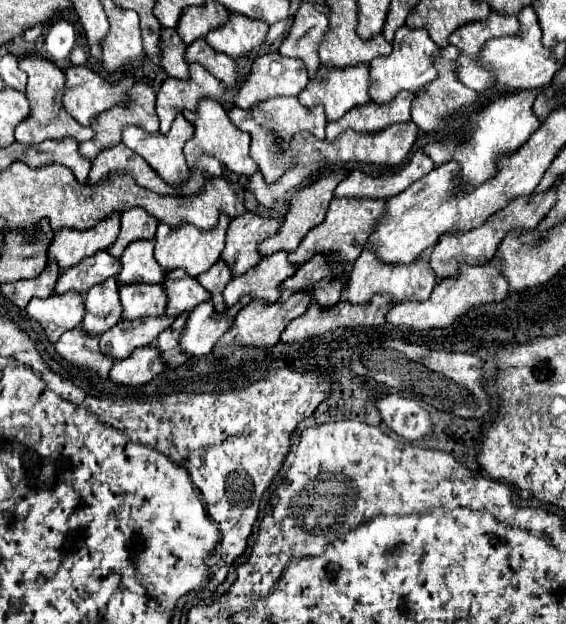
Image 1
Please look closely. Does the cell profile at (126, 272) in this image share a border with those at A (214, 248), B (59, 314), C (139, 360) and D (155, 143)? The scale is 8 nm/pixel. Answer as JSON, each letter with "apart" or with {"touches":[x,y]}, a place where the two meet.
{"A":{"touches":[154,258]},"B":"apart","C":"apart","D":"apart"}

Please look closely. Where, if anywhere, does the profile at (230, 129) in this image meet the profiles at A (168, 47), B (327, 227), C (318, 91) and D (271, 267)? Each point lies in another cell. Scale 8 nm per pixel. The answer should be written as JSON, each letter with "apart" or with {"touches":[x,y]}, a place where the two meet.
{"A":"apart","B":"apart","C":"apart","D":"apart"}

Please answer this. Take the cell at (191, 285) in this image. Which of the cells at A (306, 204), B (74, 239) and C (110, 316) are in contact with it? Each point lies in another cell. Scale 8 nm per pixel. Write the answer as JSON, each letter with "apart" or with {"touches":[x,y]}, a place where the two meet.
{"A":"apart","B":"apart","C":"apart"}

